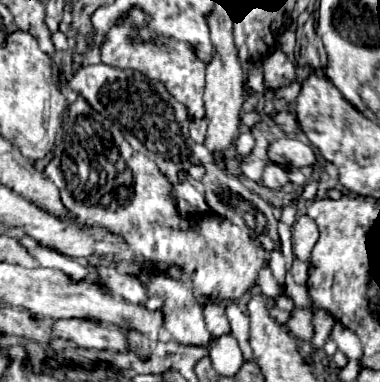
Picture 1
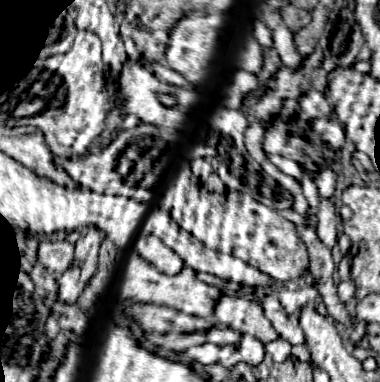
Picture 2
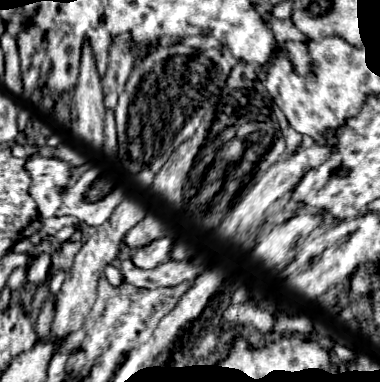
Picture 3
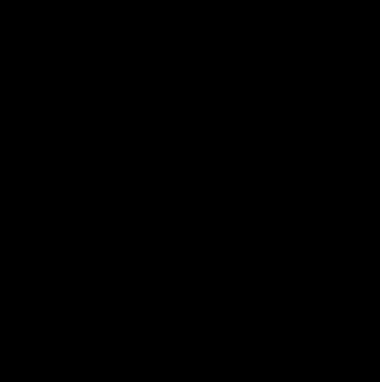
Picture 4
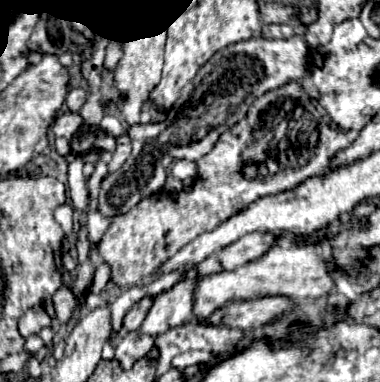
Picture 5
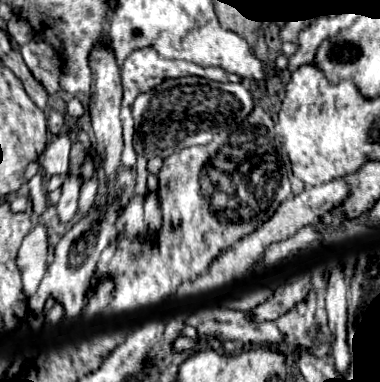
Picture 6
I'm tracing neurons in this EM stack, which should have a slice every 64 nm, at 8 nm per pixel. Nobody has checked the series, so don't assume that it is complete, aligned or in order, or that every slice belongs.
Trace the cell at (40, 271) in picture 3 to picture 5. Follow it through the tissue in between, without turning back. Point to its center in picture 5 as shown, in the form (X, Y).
(64, 303)

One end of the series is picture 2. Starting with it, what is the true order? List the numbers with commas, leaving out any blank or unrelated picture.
2, 5, 1, 6, 3

